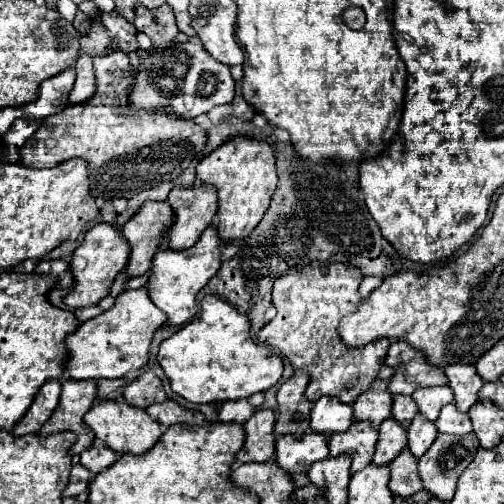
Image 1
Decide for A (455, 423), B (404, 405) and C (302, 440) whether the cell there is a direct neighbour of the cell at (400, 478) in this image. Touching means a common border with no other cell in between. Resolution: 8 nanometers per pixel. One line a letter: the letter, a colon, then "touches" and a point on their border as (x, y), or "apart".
A: apart
B: apart
C: apart

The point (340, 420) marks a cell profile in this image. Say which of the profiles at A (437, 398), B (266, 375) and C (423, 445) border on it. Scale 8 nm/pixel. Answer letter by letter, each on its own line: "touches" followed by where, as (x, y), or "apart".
A: apart
B: apart
C: apart

